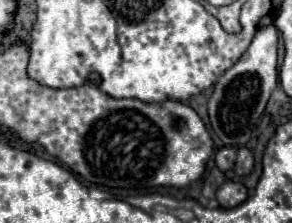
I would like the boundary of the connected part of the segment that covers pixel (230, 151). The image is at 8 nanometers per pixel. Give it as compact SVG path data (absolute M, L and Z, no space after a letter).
M222 147L216 151L216 167L220 171L228 171L234 167L234 159L236 159L236 149L234 147Z

